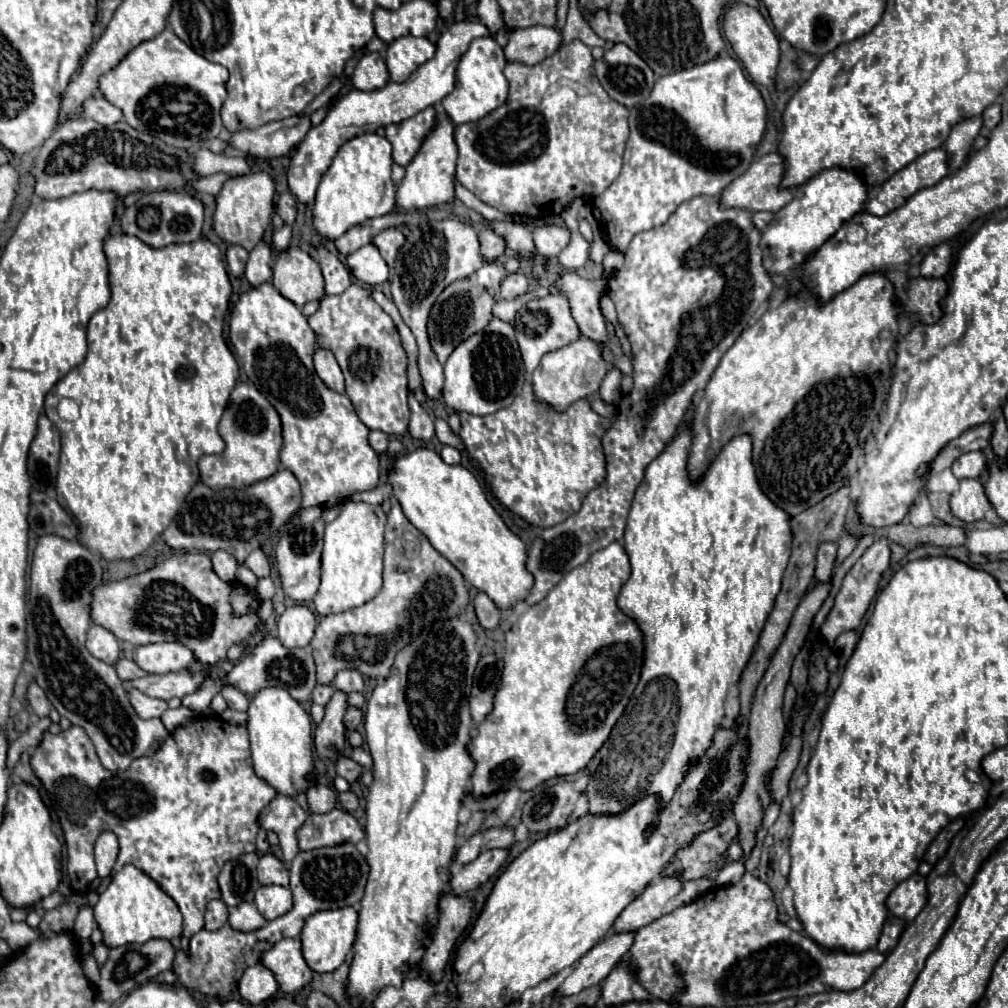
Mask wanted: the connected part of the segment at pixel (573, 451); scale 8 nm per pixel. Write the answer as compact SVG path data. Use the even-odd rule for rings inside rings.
M526 382L522 392L508 408L488 416L460 412L460 424L460 438L464 440L468 454L486 472L498 500L533 526L547 528L564 522L568 516L580 510L584 496L588 496L588 492L596 488L600 480L604 480L606 458L604 450L600 448L600 440L612 422L598 416L588 400L578 400L576 404L568 406L568 412L556 412L556 408L540 404L532 392L532 382Z

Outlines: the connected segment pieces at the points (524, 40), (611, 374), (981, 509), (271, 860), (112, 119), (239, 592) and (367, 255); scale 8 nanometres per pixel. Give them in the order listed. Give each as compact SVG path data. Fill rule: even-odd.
M530 26L510 32L510 42L504 48L506 60L524 64L538 64L552 56L562 44L562 34L548 26Z
M610 368L606 372L606 378L600 386L600 396L604 402L610 404L618 404L622 400L622 392L620 392L620 382L622 382L622 372L618 368Z
M976 478L962 480L958 492L950 496L950 508L952 508L952 514L964 522L982 520L986 510L990 510L984 484Z
M270 852L260 858L260 862L258 862L258 882L260 884L280 884L280 886L288 886L288 878L290 878L290 872L282 864L280 858L276 858Z
M90 96L88 100L84 100L82 110L86 118L92 118L104 126L116 124L122 120L122 112L116 106L112 106L104 96Z
M232 582L232 596L230 596L230 604L232 610L236 612L236 616L248 614L248 612L256 612L260 608L260 600L256 590L240 584L240 582Z
M366 244L366 246L358 248L356 252L348 254L346 264L348 264L350 272L356 276L356 280L370 284L370 286L386 282L388 274L390 274L386 262L382 260L382 256L374 244Z

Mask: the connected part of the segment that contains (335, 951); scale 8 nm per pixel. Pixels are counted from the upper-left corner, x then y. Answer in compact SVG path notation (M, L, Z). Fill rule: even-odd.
M352 906L338 908L338 910L326 910L326 912L316 912L312 914L300 934L302 940L302 954L308 966L314 972L334 972L348 956L352 950L354 938L356 938L356 924L358 924L358 912Z

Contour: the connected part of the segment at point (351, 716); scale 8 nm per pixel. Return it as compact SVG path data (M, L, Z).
M352 706L352 708L348 708L348 712L346 712L346 716L344 716L344 724L346 724L346 728L348 728L348 730L354 730L354 728L362 722L362 718L364 718L362 710Z

